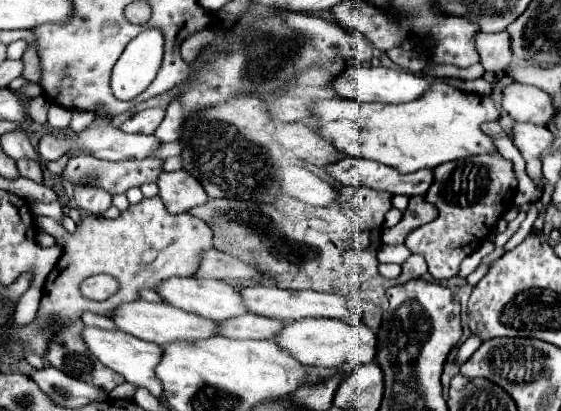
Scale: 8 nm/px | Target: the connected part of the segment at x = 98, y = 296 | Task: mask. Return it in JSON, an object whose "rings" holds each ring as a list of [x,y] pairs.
{"rings":[[[96,275],[96,277],[88,277],[82,283],[82,295],[94,301],[104,301],[110,295],[114,295],[118,291],[118,281],[108,277],[108,275]]]}

